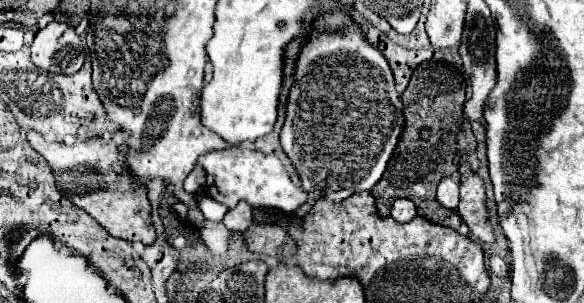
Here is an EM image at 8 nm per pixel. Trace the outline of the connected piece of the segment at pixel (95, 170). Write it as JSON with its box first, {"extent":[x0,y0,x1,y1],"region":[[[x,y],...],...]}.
{"extent":[28,131,156,245],"region":[[[28,131],[28,143],[52,167],[58,191],[94,217],[112,237],[140,241],[144,245],[154,243],[156,231],[150,221],[150,203],[146,197],[148,189],[130,173],[126,155],[114,145],[114,141],[102,143],[100,137],[90,137],[86,141],[76,141],[74,145],[64,145],[48,143],[40,133]]]}

